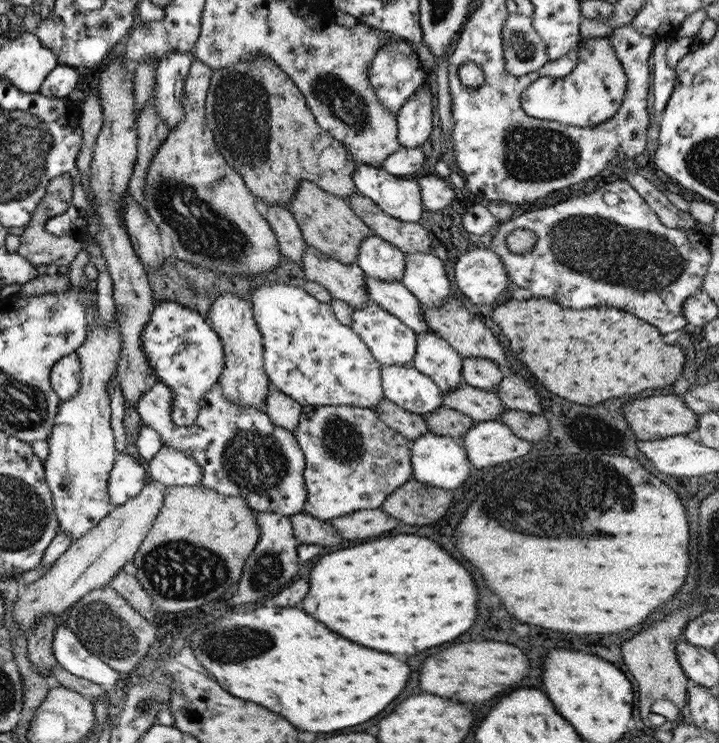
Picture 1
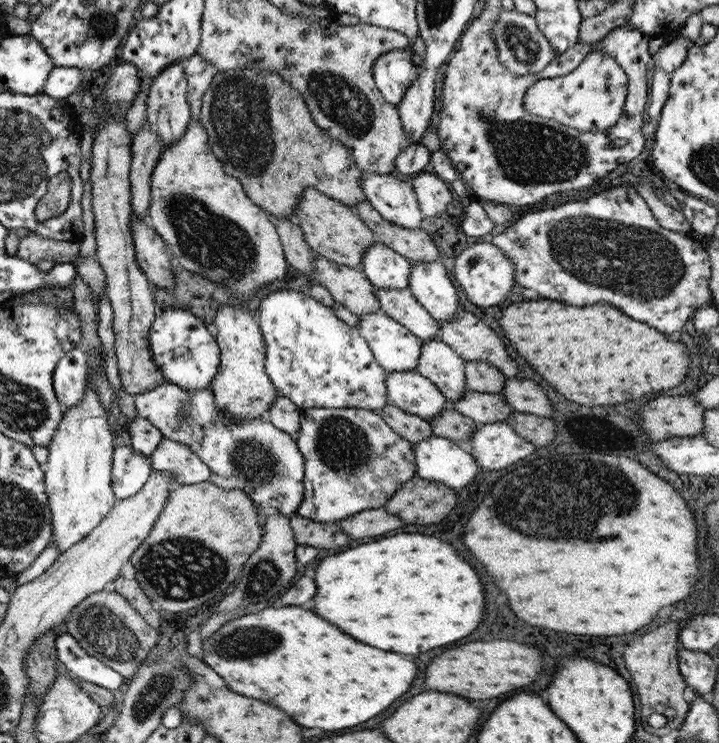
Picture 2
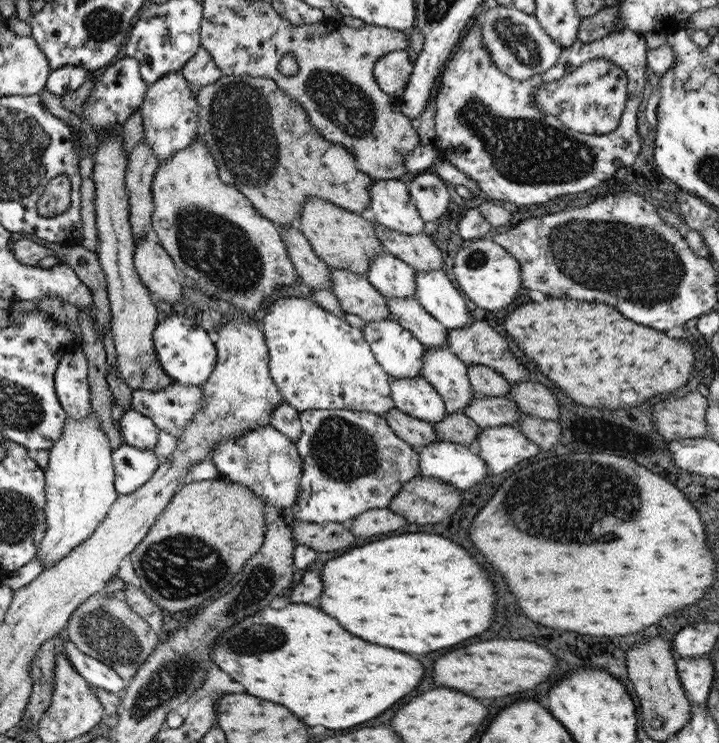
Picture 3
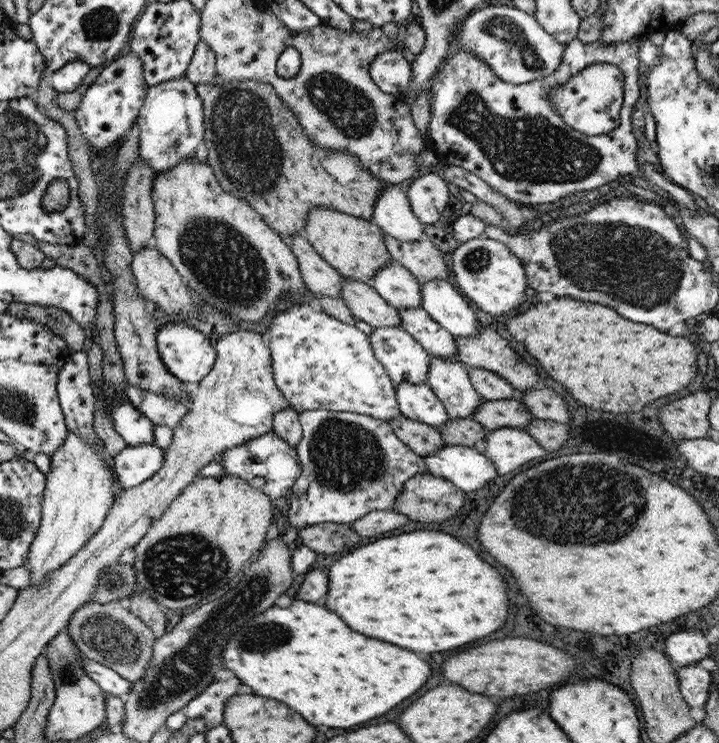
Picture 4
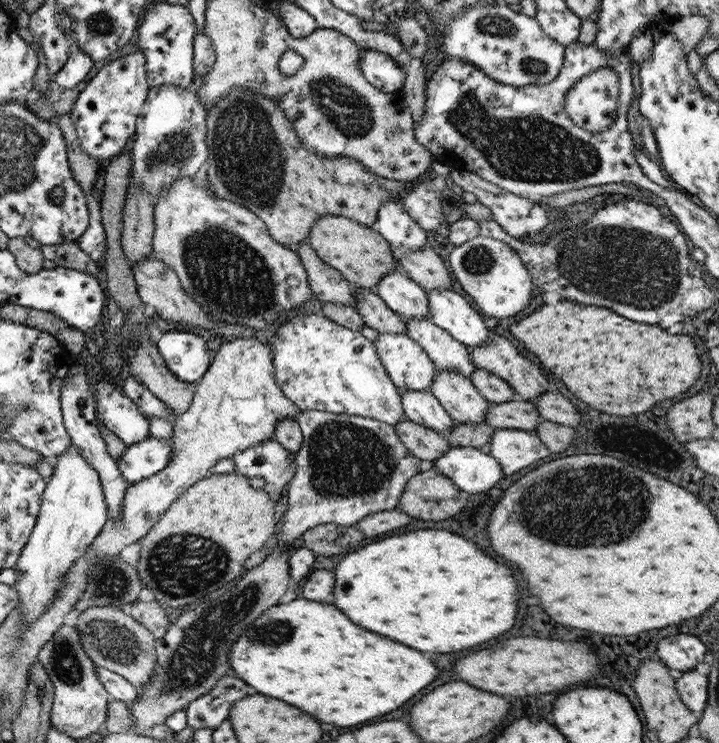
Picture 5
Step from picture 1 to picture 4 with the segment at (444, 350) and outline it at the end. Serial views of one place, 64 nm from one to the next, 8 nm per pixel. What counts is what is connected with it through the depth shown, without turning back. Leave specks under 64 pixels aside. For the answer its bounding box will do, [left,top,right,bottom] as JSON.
[425,355,482,419]

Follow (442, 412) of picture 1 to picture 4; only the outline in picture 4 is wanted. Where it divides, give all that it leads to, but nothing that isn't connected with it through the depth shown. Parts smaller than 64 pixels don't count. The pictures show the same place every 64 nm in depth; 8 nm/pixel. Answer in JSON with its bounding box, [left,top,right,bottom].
[436,418,489,447]

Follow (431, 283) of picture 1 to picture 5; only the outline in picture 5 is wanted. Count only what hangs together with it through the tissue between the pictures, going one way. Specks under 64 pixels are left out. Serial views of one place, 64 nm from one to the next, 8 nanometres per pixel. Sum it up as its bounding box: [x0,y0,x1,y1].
[427,289,491,348]

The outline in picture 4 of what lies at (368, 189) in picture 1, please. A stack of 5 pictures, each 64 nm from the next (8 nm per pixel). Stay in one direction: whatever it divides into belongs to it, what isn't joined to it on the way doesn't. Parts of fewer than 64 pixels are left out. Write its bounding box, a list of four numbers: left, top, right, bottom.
[370,183,424,242]

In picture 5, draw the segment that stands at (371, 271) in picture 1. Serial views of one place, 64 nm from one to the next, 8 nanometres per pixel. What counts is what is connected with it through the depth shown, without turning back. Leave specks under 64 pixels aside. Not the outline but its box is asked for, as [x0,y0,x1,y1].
[375,270,428,322]

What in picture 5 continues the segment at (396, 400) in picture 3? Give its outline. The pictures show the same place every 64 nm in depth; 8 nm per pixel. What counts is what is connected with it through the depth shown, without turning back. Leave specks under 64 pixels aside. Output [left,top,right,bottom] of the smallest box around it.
[400,391,455,434]

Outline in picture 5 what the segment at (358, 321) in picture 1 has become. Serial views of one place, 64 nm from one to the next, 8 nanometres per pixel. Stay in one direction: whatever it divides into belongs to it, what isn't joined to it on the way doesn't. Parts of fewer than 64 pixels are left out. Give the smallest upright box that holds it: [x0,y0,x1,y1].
[373,334,435,393]

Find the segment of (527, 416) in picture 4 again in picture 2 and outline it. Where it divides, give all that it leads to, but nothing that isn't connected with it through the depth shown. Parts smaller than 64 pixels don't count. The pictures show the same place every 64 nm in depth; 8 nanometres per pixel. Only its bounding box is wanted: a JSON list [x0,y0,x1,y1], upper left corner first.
[451,389,515,425]

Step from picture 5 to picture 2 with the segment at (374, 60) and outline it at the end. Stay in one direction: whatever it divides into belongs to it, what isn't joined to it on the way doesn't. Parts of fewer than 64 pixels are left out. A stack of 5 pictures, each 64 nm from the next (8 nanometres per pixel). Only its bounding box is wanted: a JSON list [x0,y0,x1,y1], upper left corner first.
[371,48,417,105]

